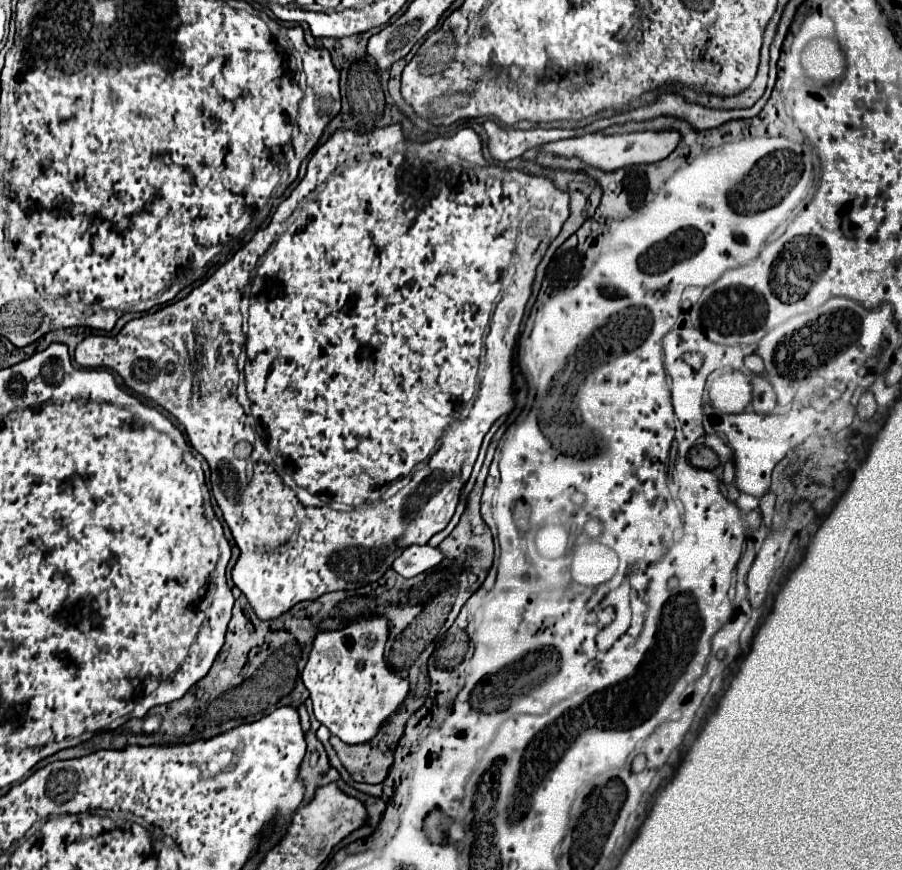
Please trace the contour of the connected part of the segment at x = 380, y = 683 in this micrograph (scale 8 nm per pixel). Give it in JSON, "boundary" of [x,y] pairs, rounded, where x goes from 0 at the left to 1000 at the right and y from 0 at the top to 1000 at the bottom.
{"boundary":[[[416,707],[409,714],[394,714],[374,725],[356,725],[347,734],[347,746],[334,774],[334,783],[340,790],[343,801],[347,806],[347,817],[351,829],[360,833],[369,845],[374,845],[380,854],[400,856],[411,852],[416,843],[420,843],[420,836],[447,813],[453,799],[453,780],[436,776],[427,764],[425,751],[429,732],[431,732],[431,714],[425,707]]]}

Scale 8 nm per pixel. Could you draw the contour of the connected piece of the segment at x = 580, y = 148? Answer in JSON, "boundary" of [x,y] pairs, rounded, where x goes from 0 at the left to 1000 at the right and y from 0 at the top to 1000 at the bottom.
{"boundary":[[[708,151],[708,153],[693,153],[693,155],[646,155],[646,157],[637,157],[637,160],[624,160],[624,162],[615,162],[615,164],[606,164],[600,171],[602,174],[611,174],[615,178],[624,178],[624,180],[644,180],[651,190],[657,190],[662,194],[669,197],[682,197],[688,192],[697,192],[697,190],[708,190],[708,187],[728,187],[737,180],[742,180],[751,164],[753,164],[755,155],[753,151]]]}

